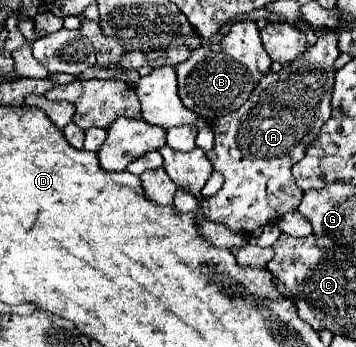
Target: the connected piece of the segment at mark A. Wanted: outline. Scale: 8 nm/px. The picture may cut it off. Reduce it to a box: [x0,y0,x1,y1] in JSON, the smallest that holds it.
[200,31,340,233]

